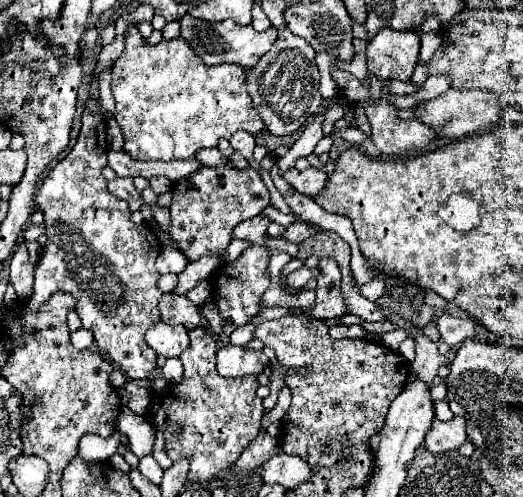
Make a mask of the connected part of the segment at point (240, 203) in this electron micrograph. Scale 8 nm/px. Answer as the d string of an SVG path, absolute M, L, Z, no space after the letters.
M227 165L201 167L193 175L179 179L173 187L169 235L187 261L197 261L205 255L223 253L231 243L233 227L245 219L253 219L253 215L259 215L267 205L269 189L253 167L243 171Z

